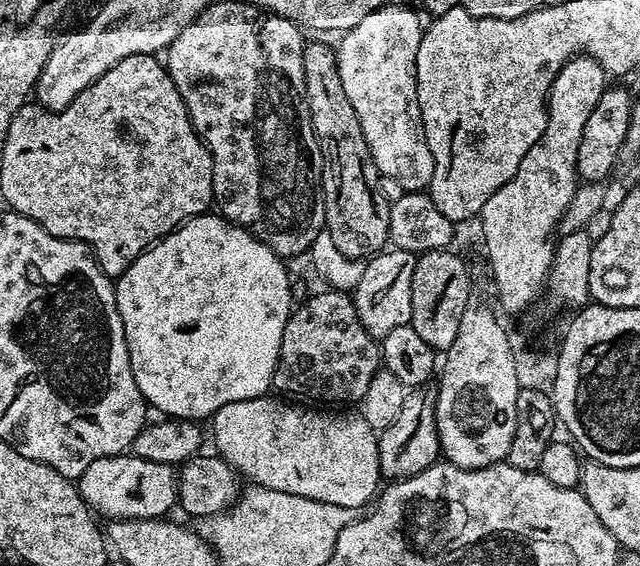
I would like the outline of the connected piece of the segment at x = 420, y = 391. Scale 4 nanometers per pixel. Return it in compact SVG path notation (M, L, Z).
M427 383L413 386L406 394L404 407L400 407L400 415L396 415L395 421L378 433L378 454L383 478L411 477L439 460L440 450L436 431L437 398L437 384Z

